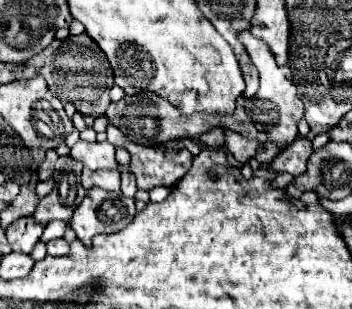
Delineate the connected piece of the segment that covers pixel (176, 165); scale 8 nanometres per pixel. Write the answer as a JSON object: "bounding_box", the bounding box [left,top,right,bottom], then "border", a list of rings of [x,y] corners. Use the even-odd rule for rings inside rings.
{"bounding_box":[107,125,191,191],"border":[[[107,125],[107,141],[115,147],[125,147],[131,153],[131,173],[137,177],[137,187],[151,191],[157,185],[177,183],[191,167],[189,151],[169,151],[155,147],[141,147],[123,137],[123,133]]]}

